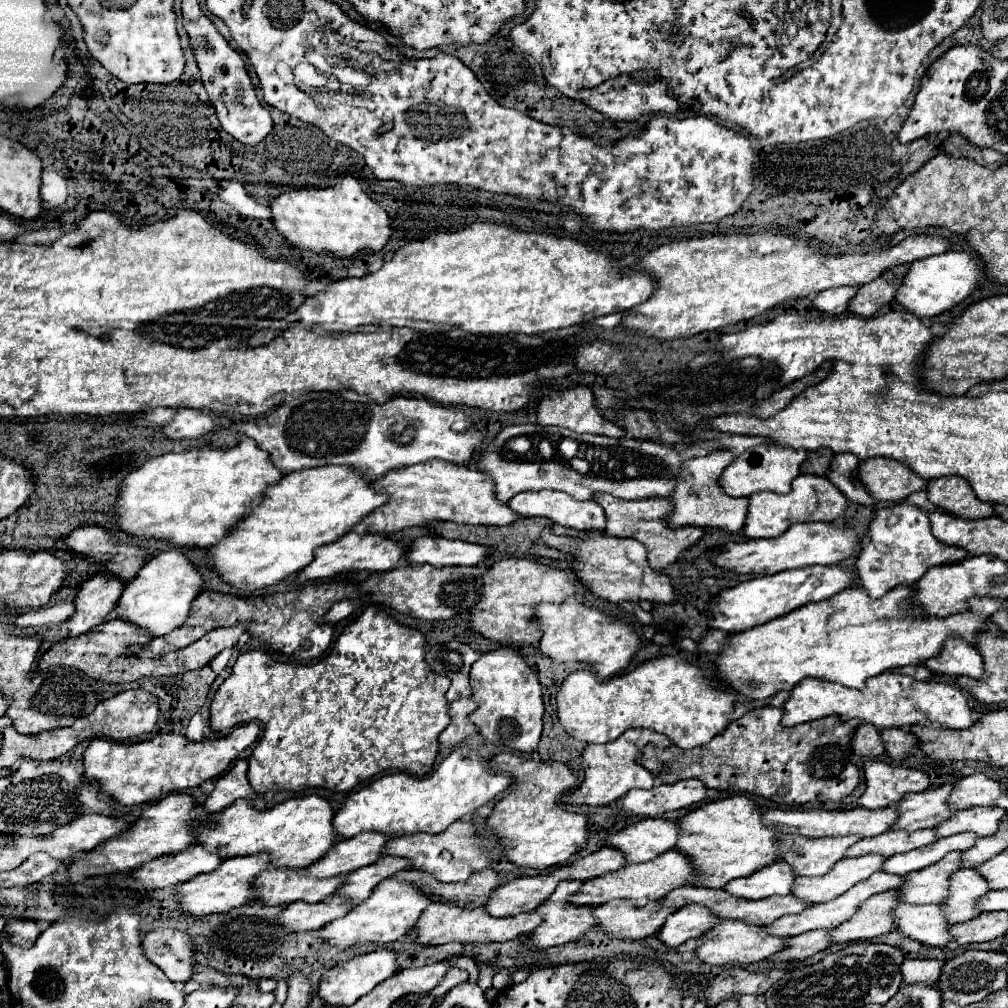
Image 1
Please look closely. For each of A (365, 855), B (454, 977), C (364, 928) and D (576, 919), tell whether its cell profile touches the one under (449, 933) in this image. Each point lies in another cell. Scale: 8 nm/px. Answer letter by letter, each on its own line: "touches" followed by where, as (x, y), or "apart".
A: apart
B: apart
C: touches (419, 917)
D: touches (538, 924)

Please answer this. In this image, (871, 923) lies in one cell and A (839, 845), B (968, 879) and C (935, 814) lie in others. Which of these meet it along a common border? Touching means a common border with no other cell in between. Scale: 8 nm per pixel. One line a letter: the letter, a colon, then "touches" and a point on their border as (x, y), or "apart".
A: apart
B: apart
C: apart

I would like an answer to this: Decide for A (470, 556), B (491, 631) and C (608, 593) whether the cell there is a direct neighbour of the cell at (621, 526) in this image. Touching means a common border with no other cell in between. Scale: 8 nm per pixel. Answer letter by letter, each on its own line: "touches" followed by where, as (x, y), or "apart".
A: apart
B: apart
C: touches (638, 541)

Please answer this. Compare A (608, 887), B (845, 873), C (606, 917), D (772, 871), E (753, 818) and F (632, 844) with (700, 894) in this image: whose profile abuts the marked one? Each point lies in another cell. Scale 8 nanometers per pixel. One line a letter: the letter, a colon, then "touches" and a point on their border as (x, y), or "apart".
A: touches (676, 887)
B: touches (800, 898)
C: touches (669, 905)
D: touches (755, 899)
E: touches (708, 887)
F: apart

